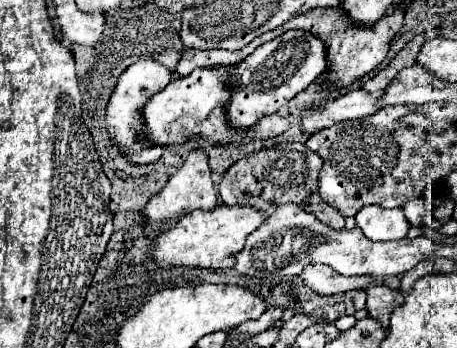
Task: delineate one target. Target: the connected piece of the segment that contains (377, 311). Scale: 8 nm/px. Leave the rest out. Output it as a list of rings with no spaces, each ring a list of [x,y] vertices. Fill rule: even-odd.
[[[372,287],[368,289],[366,309],[374,319],[380,319],[384,329],[388,329],[390,313],[394,311],[394,307],[402,305],[402,301],[404,301],[404,295],[400,291],[392,291],[388,287]]]

